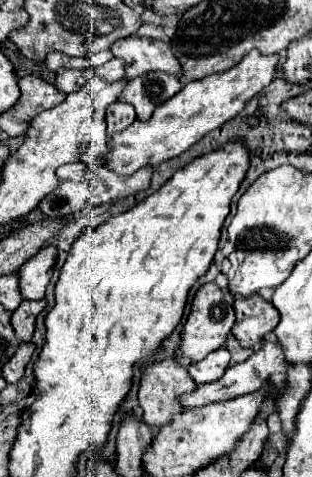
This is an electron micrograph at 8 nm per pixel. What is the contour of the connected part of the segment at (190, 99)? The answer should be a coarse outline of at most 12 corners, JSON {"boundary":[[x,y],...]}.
{"boundary":[[252,50],[190,80],[112,136],[106,164],[130,176],[232,120],[278,74]]}

